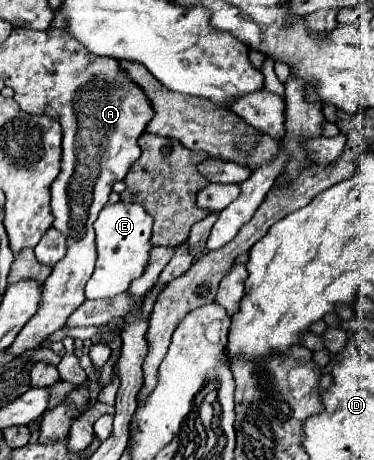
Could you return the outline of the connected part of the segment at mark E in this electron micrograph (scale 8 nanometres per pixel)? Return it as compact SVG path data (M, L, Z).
M108 204L94 222L96 230L96 268L86 284L86 298L112 298L128 290L128 284L142 276L148 264L148 252L152 248L152 216L140 204Z

